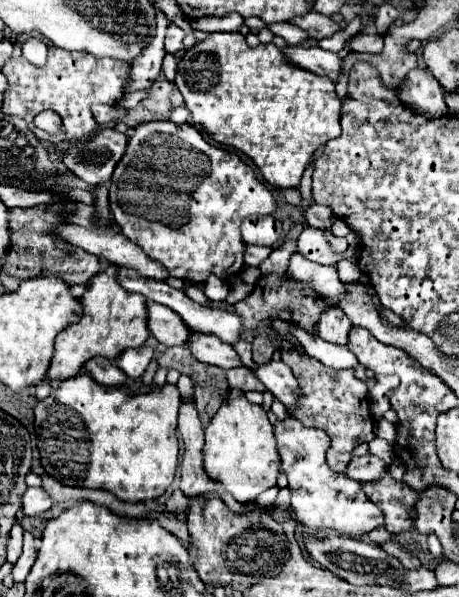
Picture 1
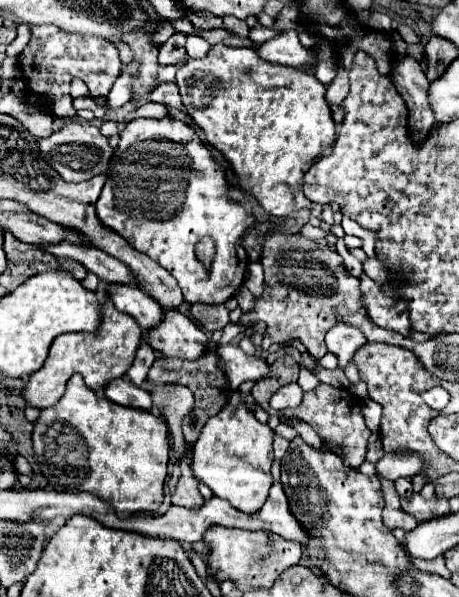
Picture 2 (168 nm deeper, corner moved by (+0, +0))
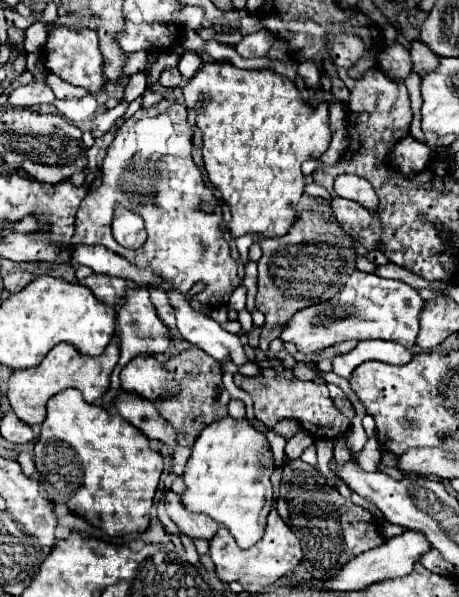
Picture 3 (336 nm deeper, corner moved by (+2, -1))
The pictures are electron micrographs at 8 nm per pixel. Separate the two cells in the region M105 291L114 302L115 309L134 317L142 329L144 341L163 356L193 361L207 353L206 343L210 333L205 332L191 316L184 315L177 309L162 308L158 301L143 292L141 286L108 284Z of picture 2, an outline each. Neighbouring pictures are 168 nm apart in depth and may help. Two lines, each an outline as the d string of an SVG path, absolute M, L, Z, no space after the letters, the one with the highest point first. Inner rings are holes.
M108 284L105 291L114 302L115 309L134 317L143 334L162 323L166 309L147 296L141 286Z
M170 308L166 310L162 323L155 326L148 334L143 334L143 338L152 349L159 351L163 356L193 361L199 360L207 353L206 343L210 339L210 333L205 332L191 316Z

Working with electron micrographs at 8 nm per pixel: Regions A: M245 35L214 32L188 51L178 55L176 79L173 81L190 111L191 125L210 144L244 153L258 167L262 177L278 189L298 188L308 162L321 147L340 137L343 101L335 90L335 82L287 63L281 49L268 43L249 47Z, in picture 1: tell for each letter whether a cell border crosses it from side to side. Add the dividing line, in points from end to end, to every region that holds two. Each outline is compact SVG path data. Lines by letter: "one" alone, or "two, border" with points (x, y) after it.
A: one

